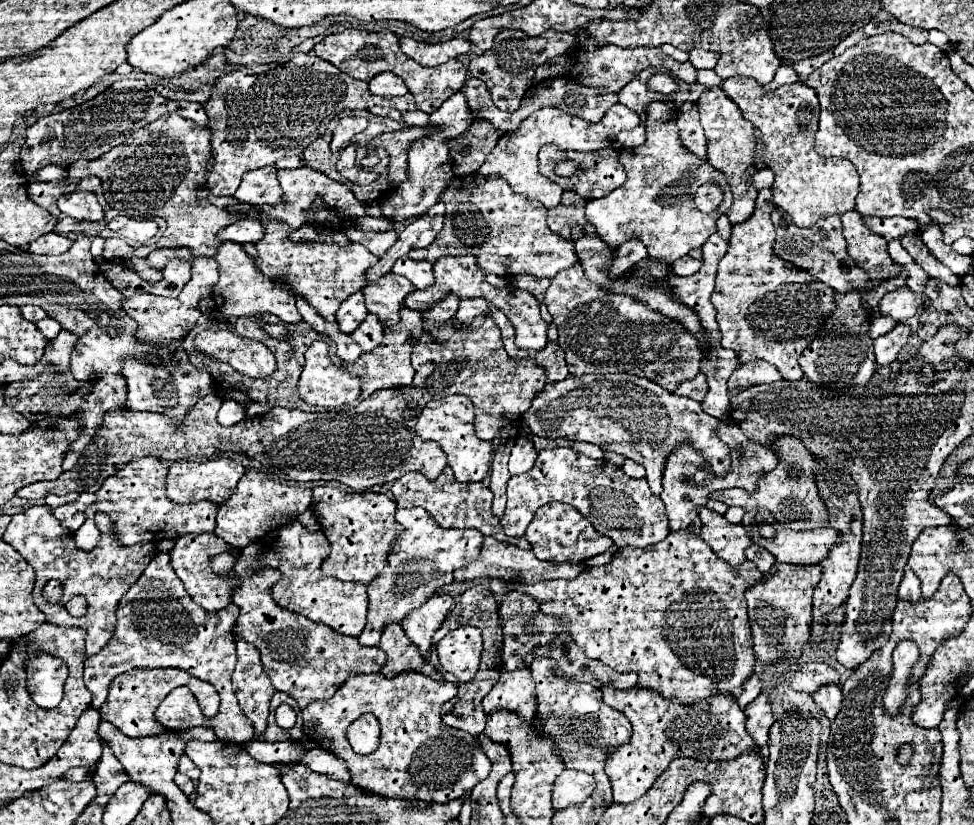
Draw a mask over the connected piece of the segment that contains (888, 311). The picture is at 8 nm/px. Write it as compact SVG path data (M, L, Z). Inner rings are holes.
M903 286L901 290L893 290L893 294L885 294L883 302L879 302L879 310L881 314L895 318L897 322L905 322L907 318L917 314L925 300L925 294L915 294L907 286Z

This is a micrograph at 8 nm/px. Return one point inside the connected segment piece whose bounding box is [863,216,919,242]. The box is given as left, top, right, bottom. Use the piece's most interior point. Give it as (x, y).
(891, 228)

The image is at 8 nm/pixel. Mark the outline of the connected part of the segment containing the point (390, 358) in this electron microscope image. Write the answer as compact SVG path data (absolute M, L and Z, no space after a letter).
M401 308L401 320L397 322L397 326L389 326L383 334L383 340L381 340L381 346L377 346L377 350L371 350L369 354L361 354L357 358L357 362L351 362L347 366L349 372L353 372L355 376L361 378L363 382L363 390L361 390L361 396L352 402L352 406L356 406L359 402L365 400L369 394L373 394L375 390L381 390L381 388L399 388L399 386L409 386L413 382L413 376L415 376L415 370L411 366L411 350L415 346L415 340L417 336L421 336L421 314L417 310L409 310L409 308Z

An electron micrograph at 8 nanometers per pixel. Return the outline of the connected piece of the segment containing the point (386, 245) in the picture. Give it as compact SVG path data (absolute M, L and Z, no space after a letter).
M347 228L347 230L343 230L343 234L347 238L351 238L353 242L361 242L379 258L397 242L395 232L363 232L359 228Z

